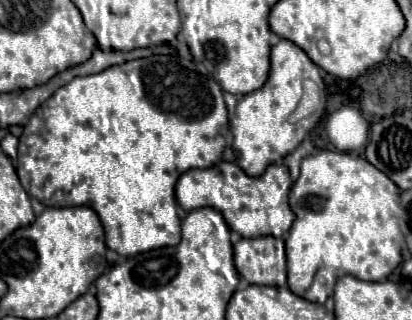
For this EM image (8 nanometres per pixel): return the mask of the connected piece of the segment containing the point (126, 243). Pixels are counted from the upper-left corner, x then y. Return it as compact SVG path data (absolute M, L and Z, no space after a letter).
M153 55L145 59L127 61L123 65L109 67L97 75L87 77L75 77L65 87L57 89L29 119L29 123L23 127L23 135L19 137L19 157L17 157L17 175L21 179L21 185L25 191L39 199L45 207L71 207L71 205L87 205L97 211L101 217L101 223L105 227L105 241L107 247L117 251L123 257L133 257L135 253L145 253L159 247L179 245L181 237L181 221L177 215L177 201L175 201L175 183L181 173L189 169L203 169L215 165L225 149L225 135L229 133L229 119L227 119L227 107L223 101L223 91L219 91L219 83L207 75L201 75L195 67L195 63L177 57L177 55Z

